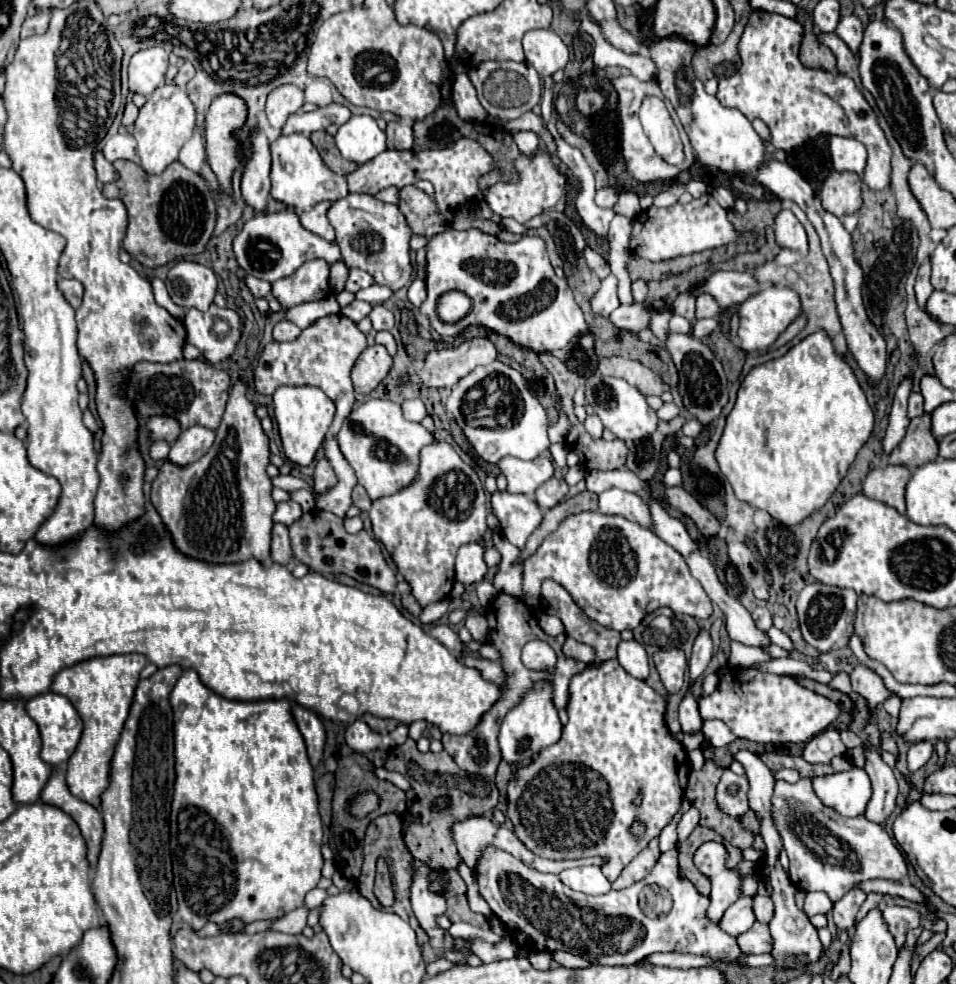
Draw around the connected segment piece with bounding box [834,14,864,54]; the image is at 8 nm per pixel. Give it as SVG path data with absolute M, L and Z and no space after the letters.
M854 14L842 16L840 22L838 22L838 28L836 28L834 32L848 44L848 48L850 48L854 54L858 52L858 46L860 46L860 42L862 42L862 32L864 32L864 28L862 28L862 22L860 22Z

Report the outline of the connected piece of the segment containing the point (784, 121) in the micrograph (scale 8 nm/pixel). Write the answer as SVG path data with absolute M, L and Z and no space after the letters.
M754 10L738 44L742 66L732 78L718 82L716 98L722 106L740 110L748 120L764 120L772 132L772 144L784 152L818 136L846 136L862 142L868 148L864 182L872 190L886 188L892 172L892 148L872 106L848 74L806 68L798 60L802 34L804 28L798 20Z

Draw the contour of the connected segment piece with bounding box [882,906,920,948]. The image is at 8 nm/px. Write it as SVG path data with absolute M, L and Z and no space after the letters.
M902 906L884 908L882 918L884 918L890 934L894 936L898 948L902 948L902 944L906 940L906 932L920 924L920 914L912 908L902 908Z

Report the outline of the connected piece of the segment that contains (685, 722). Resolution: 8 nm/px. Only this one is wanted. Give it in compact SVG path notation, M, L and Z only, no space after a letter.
M688 692L680 704L680 726L684 734L698 734L702 730L702 718L698 714L698 702Z

